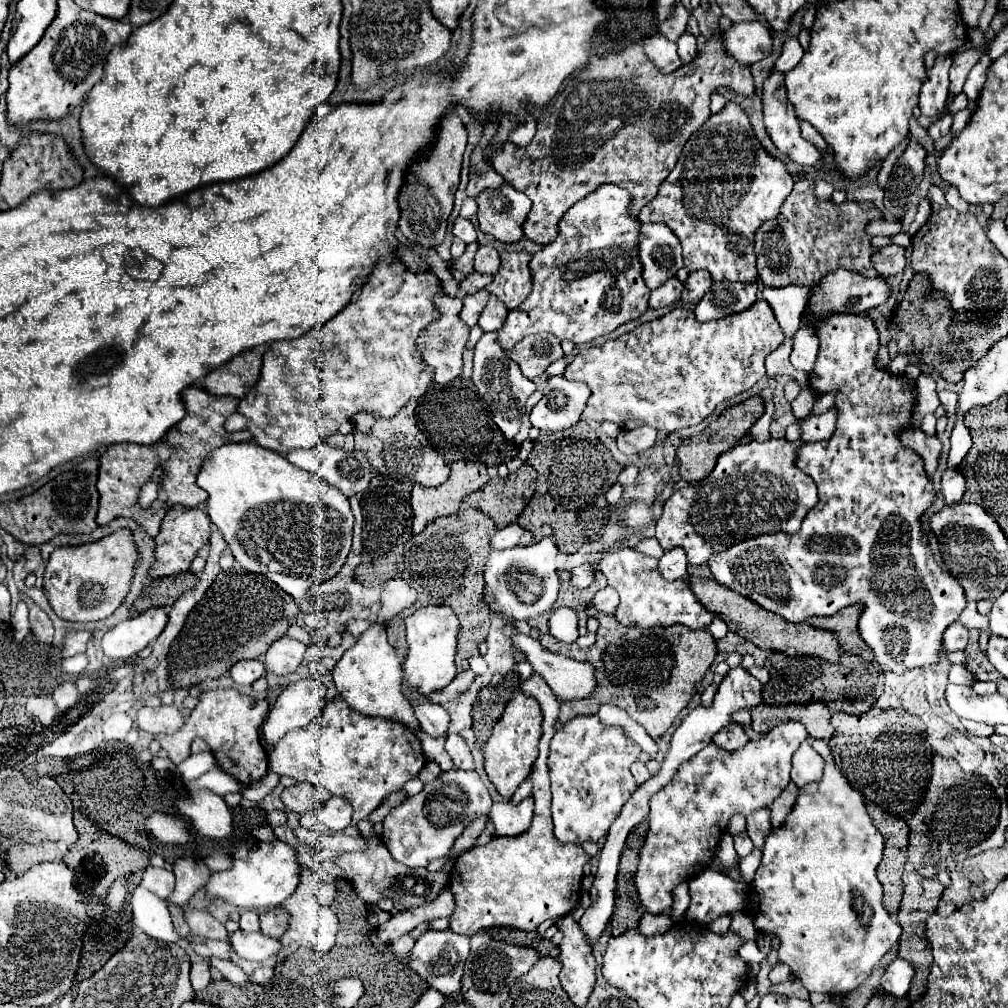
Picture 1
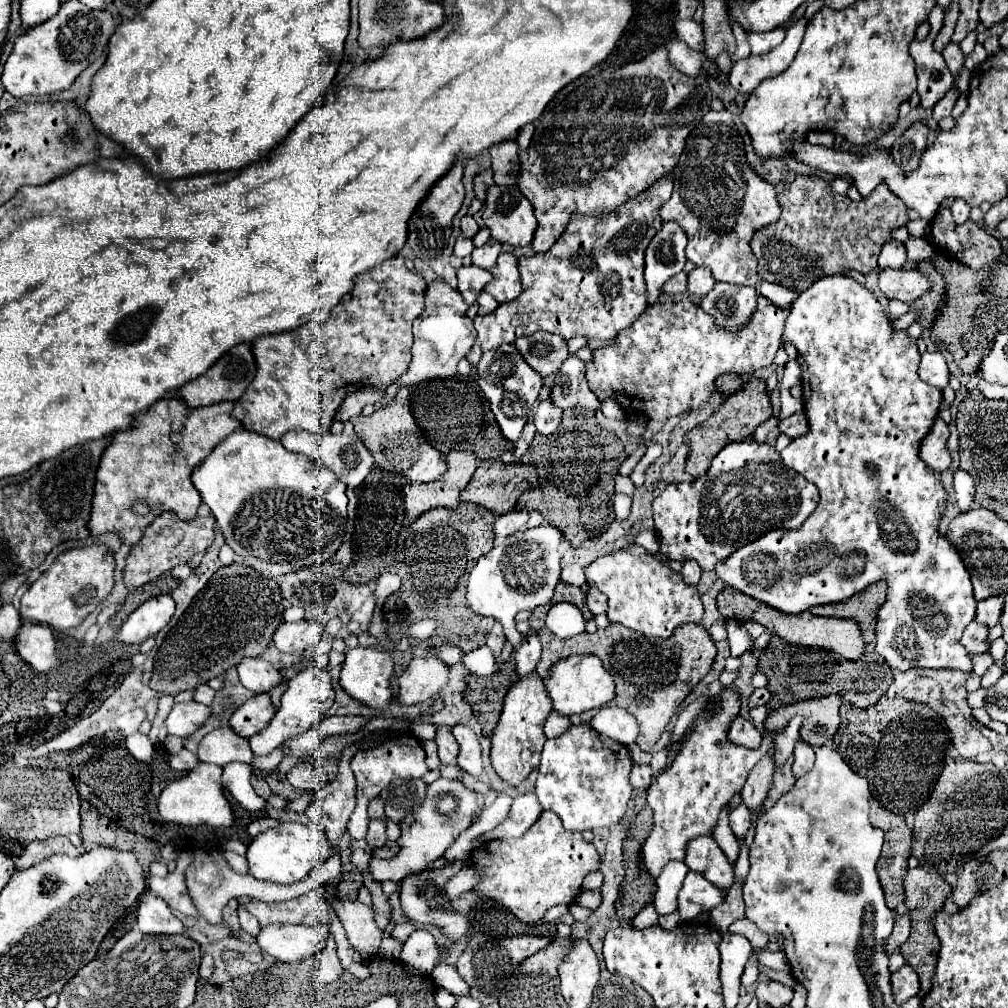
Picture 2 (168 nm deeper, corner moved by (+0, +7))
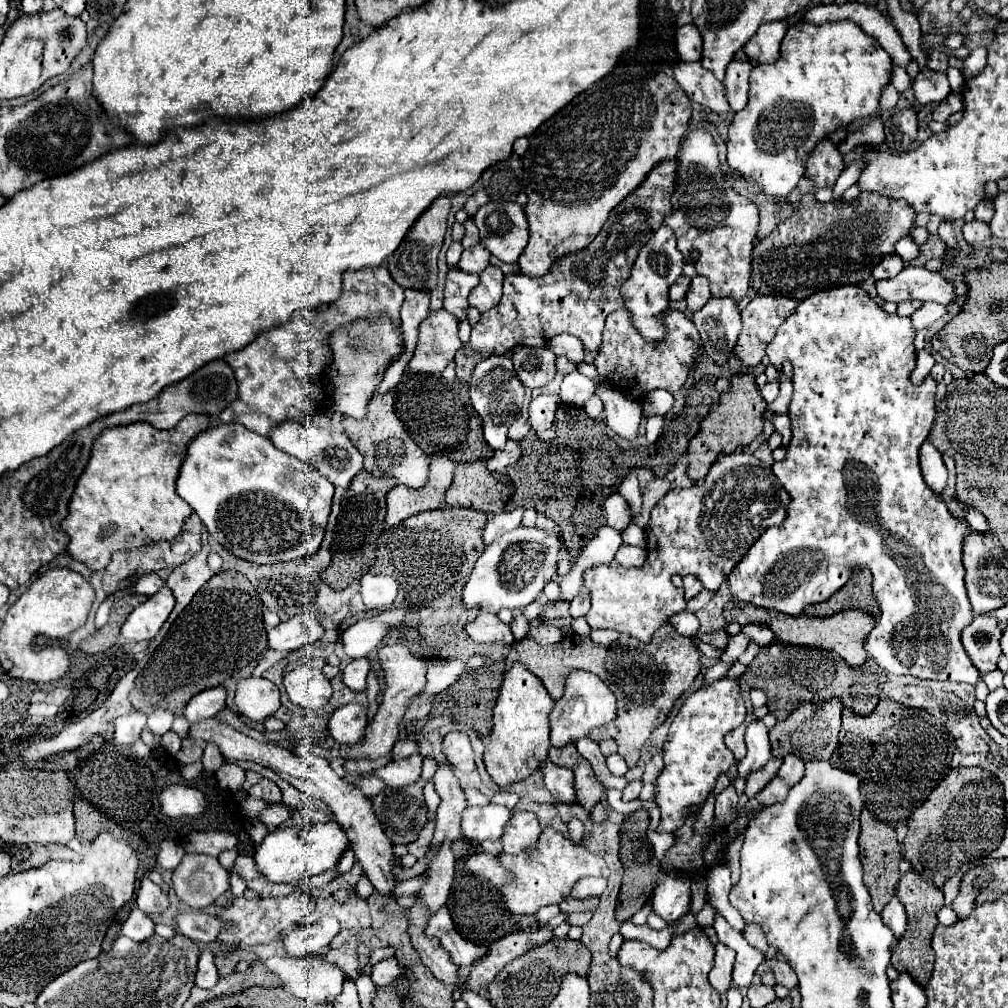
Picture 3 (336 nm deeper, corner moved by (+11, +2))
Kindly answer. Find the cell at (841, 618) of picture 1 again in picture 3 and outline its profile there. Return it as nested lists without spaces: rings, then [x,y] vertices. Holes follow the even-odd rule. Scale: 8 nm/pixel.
[[[855,567],[853,577],[849,579],[849,583],[845,587],[841,587],[841,591],[837,591],[837,595],[833,595],[831,599],[827,599],[823,603],[805,607],[805,615],[829,617],[829,615],[835,615],[835,613],[841,613],[847,609],[861,609],[877,619],[877,603],[873,599],[871,581],[873,581],[873,577],[871,577],[869,569]]]

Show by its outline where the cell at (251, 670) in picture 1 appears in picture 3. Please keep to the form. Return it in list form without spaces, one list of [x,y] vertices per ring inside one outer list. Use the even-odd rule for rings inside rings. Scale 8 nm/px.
[[[265,677],[241,679],[235,689],[235,705],[243,717],[261,723],[279,709],[279,689]]]

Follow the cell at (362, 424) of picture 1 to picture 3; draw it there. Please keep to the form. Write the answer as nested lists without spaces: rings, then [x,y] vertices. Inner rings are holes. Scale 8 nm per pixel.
[[[359,319],[349,323],[347,327],[341,327],[333,333],[333,369],[329,373],[331,377],[331,409],[339,411],[343,415],[353,417],[365,417],[367,413],[367,401],[373,397],[373,389],[379,385],[385,369],[389,367],[389,361],[397,351],[401,351],[401,341],[397,339],[397,331],[393,331],[393,323],[389,319]]]

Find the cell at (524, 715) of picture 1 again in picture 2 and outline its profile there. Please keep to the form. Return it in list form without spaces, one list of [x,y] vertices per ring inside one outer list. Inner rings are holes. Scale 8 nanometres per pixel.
[[[538,674],[520,678],[504,696],[504,710],[492,734],[490,758],[492,758],[492,766],[496,774],[510,786],[518,786],[534,768],[538,768],[540,750],[546,742],[544,724],[550,712],[552,712],[552,700],[548,698],[544,680]]]

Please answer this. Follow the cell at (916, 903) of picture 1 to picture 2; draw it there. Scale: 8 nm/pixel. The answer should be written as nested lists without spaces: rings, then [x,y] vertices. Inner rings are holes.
[[[912,868],[912,870],[908,870],[908,874],[904,878],[904,890],[906,890],[906,906],[908,906],[908,912],[910,912],[910,918],[912,918],[912,934],[900,946],[900,952],[906,958],[906,962],[918,972],[920,986],[922,986],[918,996],[924,998],[930,990],[932,976],[936,972],[938,950],[940,950],[940,942],[938,942],[938,936],[934,932],[934,916],[942,910],[944,900],[952,892],[952,886],[942,876],[932,876],[924,868]]]

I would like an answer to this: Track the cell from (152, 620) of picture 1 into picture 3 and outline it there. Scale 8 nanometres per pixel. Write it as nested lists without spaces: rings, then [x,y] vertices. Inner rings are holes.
[[[167,587],[159,589],[153,597],[149,597],[145,603],[141,603],[123,623],[121,627],[121,637],[125,641],[137,643],[145,639],[153,639],[165,619],[169,617],[173,609],[173,595]]]

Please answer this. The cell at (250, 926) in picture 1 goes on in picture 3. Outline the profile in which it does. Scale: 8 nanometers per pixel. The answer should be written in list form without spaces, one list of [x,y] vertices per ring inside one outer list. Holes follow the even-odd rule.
[[[185,911],[181,915],[175,917],[177,919],[177,931],[183,933],[185,937],[189,939],[197,939],[197,941],[213,941],[223,929],[229,927],[229,923],[217,919],[217,917],[211,917],[203,911]]]

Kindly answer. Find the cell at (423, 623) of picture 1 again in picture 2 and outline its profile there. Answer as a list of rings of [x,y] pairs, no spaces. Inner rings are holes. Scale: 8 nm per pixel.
[[[416,656],[398,678],[398,704],[412,706],[436,696],[448,682],[448,666],[434,656]]]

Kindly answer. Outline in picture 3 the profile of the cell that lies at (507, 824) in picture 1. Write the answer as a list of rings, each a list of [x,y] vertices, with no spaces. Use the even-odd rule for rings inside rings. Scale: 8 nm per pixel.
[[[515,809],[509,823],[505,825],[505,831],[501,837],[503,851],[517,855],[529,847],[535,847],[539,833],[541,833],[541,825],[539,825],[535,813]]]

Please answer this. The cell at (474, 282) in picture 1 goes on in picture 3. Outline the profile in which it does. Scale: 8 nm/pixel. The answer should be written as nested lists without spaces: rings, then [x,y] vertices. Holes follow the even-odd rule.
[[[449,269],[447,283],[445,283],[445,301],[443,307],[453,313],[459,321],[467,319],[467,295],[473,287],[479,285],[479,275],[469,275],[461,269]]]

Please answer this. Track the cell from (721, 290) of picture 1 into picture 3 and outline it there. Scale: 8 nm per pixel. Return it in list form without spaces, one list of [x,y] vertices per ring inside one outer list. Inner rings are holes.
[[[711,297],[693,313],[693,323],[701,335],[705,353],[717,363],[727,361],[741,333],[739,303],[731,297]]]

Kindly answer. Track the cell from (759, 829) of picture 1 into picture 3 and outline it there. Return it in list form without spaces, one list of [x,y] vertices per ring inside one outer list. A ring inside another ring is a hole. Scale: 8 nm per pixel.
[[[753,721],[751,725],[747,725],[745,743],[747,743],[747,755],[737,765],[741,779],[747,779],[749,773],[761,769],[771,759],[771,745],[769,745],[767,727],[761,721]]]

